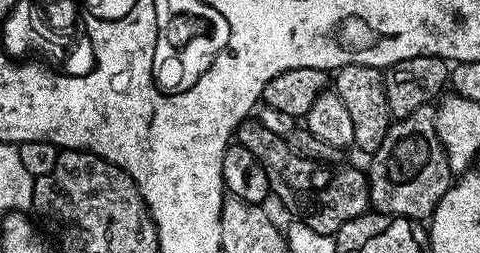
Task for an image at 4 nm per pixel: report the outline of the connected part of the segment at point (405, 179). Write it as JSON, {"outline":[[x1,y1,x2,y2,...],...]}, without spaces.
{"outline":[[432,104,419,107,419,111,411,111,411,115,394,120,383,143,379,143,379,147,368,161,369,204,376,212,389,217,432,218,435,207,441,202,455,177,449,167,445,148,441,146,441,140,437,134,437,111]]}

